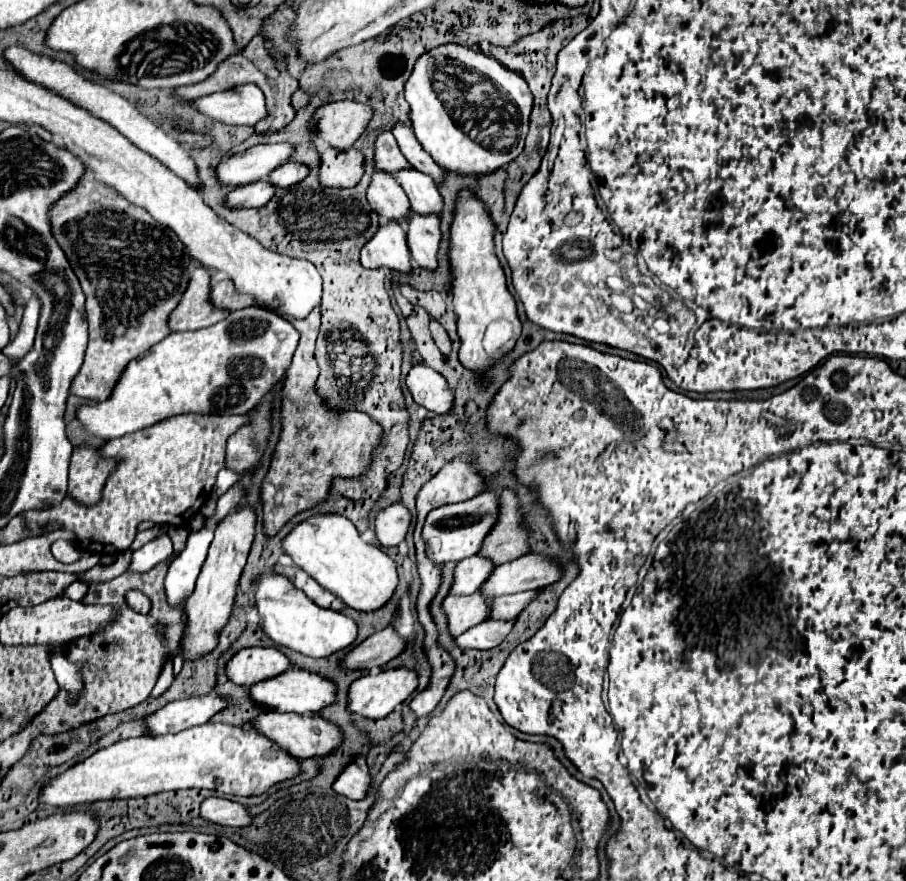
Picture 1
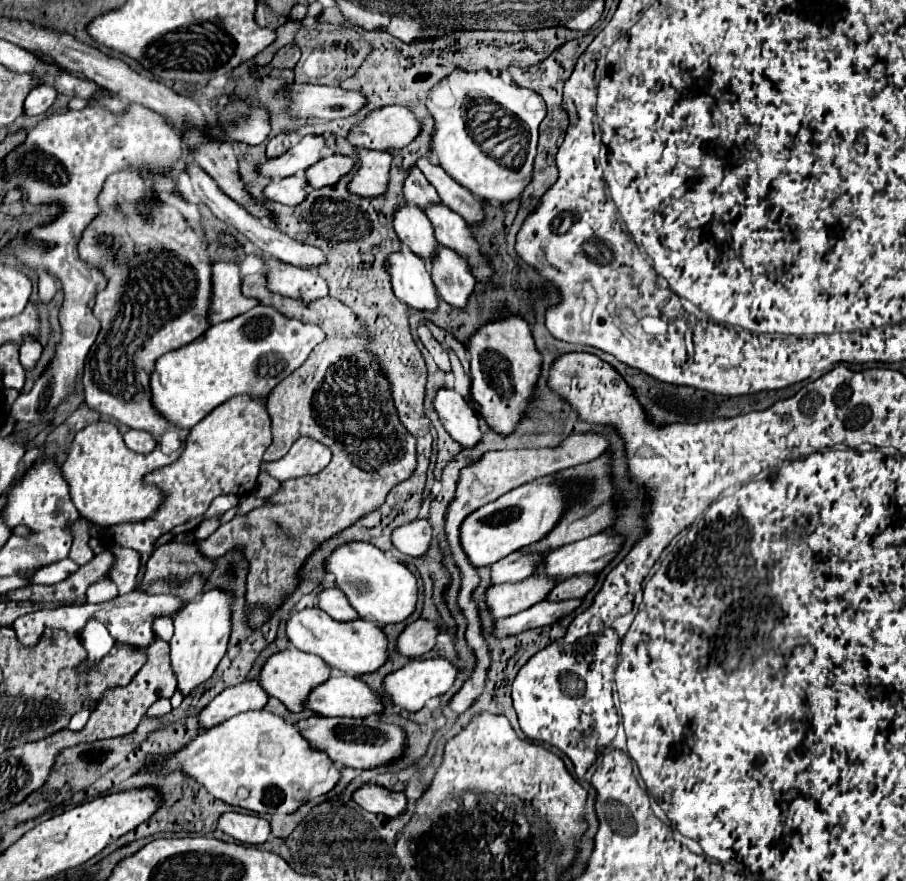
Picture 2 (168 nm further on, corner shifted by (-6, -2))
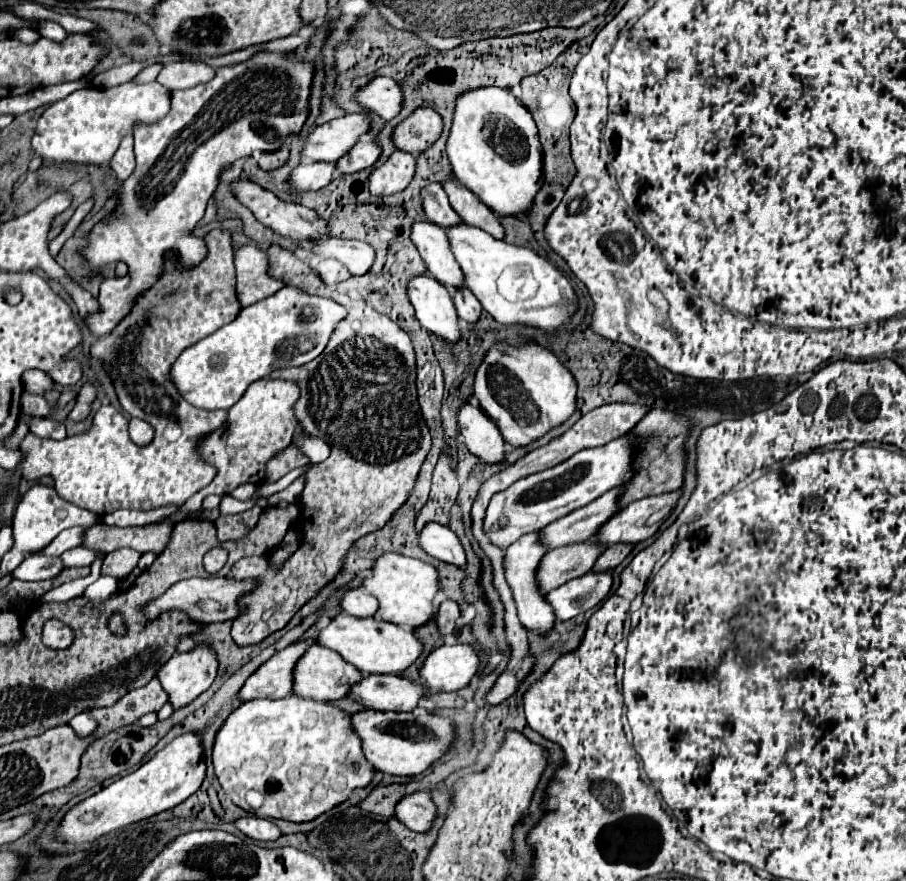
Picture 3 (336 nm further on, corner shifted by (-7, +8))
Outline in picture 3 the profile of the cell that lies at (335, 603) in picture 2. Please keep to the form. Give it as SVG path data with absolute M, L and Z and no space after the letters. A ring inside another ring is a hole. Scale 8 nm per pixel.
M357 588L357 590L347 590L343 600L341 600L341 608L351 614L351 616L359 616L359 618L369 618L377 614L379 602L375 596L367 594L365 588Z

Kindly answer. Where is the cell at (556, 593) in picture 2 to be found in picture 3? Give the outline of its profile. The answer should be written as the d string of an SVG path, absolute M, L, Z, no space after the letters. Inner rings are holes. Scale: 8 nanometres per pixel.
M615 544L615 546L609 546L609 548L601 554L601 558L597 560L593 572L609 570L609 568L617 568L617 566L629 556L631 550L633 550L631 544Z

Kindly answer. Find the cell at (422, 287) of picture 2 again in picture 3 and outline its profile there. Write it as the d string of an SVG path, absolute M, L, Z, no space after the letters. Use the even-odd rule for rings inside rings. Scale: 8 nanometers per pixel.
M429 274L413 278L409 286L409 298L415 306L419 324L439 340L455 346L461 340L459 316L445 286L433 282Z

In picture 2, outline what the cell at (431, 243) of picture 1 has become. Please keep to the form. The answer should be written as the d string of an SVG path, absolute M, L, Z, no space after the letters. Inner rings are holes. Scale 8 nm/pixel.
M438 246L430 260L432 282L438 294L452 306L460 308L466 304L474 290L474 276L466 260L448 246Z

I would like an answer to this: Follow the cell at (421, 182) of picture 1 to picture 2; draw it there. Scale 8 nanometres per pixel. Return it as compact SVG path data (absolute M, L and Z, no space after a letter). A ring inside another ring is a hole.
M428 204L424 214L428 216L428 220L434 226L434 234L436 240L442 246L454 248L460 256L468 256L468 264L474 272L476 280L486 282L492 274L488 262L482 256L482 250L478 246L478 242L474 240L472 232L466 226L466 220L462 220L462 216L458 216L454 210L450 210L446 204Z

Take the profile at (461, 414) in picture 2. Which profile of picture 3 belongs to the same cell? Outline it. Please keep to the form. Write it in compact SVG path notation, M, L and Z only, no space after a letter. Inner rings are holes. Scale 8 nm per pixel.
M469 402L459 408L459 432L469 452L481 462L499 464L505 460L505 440L499 428L485 416L483 410L471 406Z

